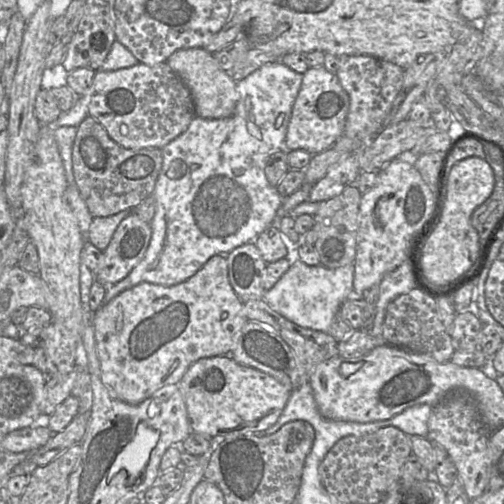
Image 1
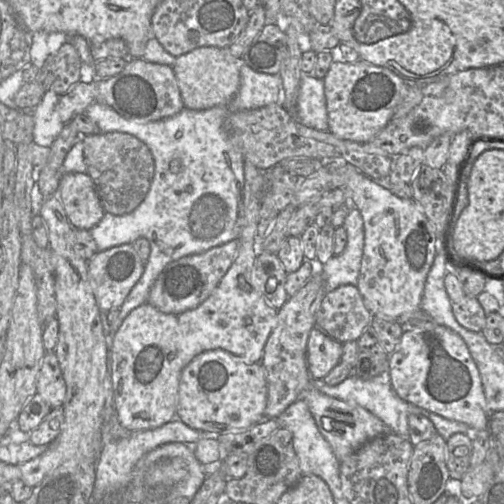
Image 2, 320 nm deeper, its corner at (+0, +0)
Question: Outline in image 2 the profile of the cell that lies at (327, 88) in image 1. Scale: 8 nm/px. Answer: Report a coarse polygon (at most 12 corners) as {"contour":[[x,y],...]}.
{"contour":[[332,62],[323,82],[329,132],[368,143],[406,95],[399,76]]}

